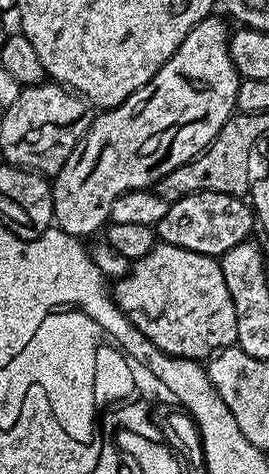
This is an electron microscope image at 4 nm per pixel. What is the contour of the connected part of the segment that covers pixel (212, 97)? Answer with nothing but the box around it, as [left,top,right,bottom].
[52,17,240,240]

